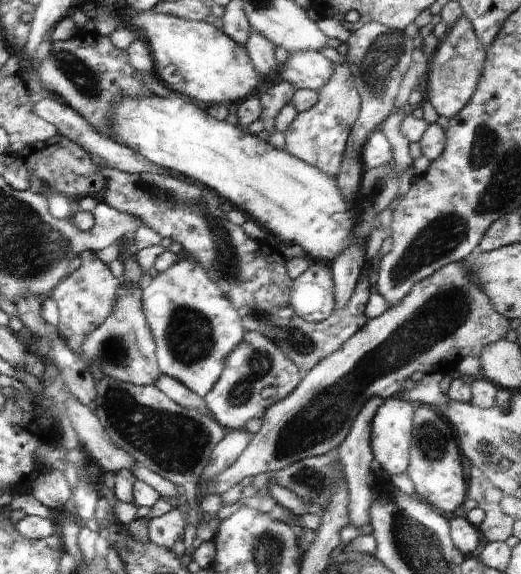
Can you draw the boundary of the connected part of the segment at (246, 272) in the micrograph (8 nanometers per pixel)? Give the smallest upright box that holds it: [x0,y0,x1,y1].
[99,161,391,375]

